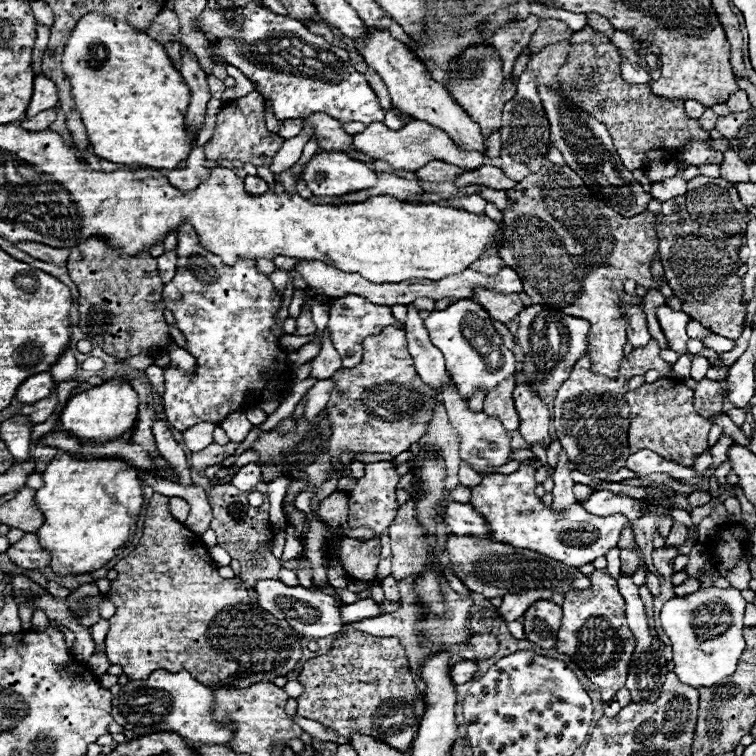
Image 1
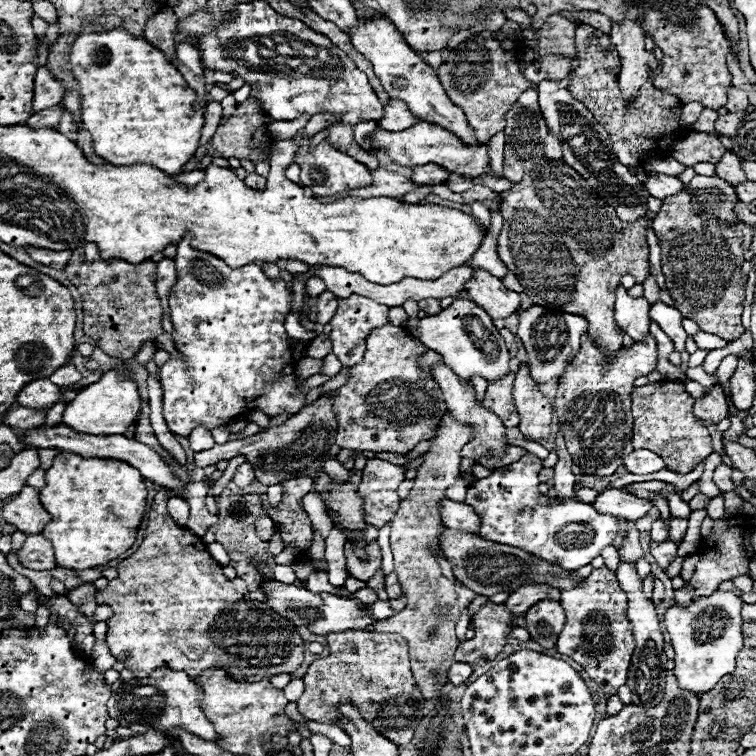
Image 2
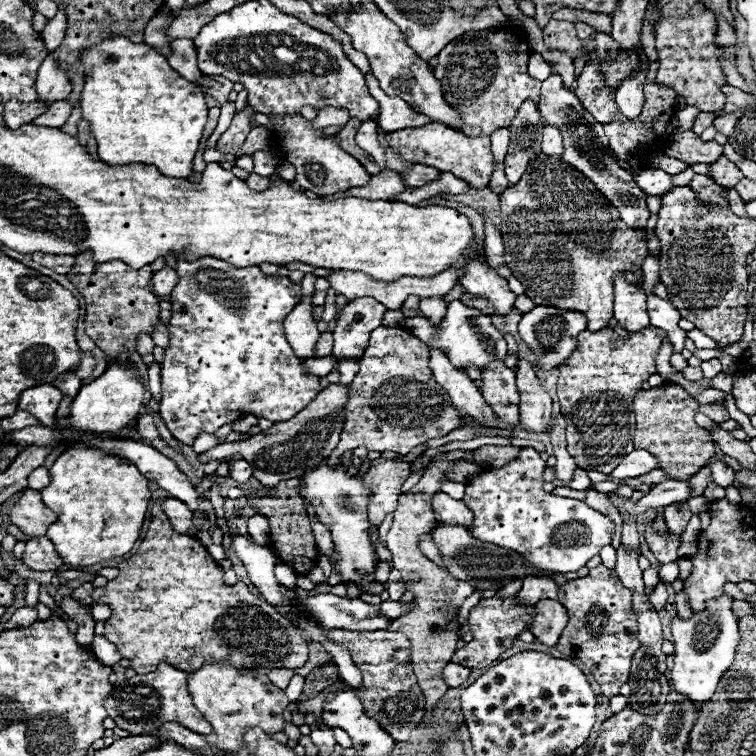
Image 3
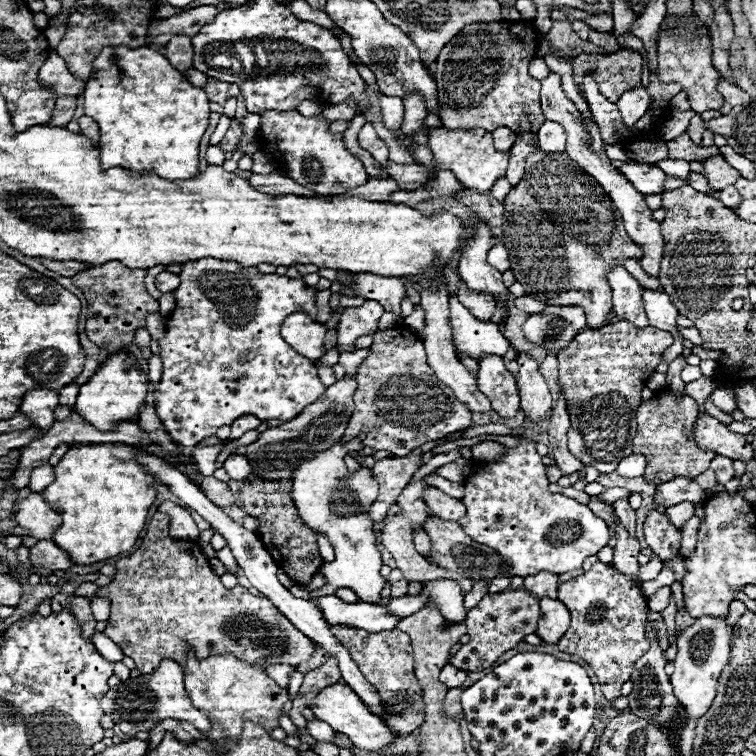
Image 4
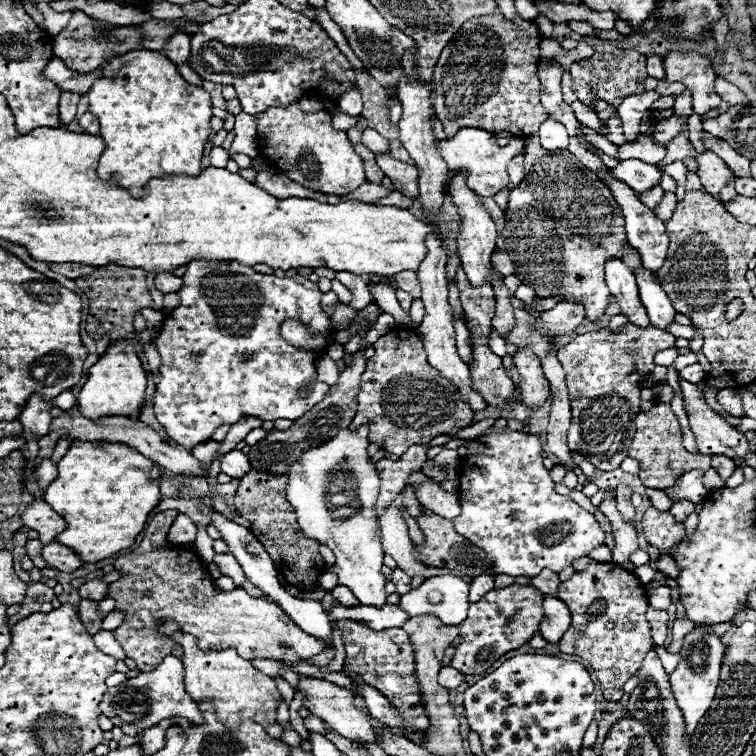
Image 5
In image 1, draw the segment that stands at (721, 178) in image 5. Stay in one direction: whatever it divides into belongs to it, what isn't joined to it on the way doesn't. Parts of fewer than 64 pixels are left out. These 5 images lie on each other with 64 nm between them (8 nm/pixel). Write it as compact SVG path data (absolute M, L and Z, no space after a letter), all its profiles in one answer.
M732 150L724 152L724 162L720 164L720 168L722 168L722 176L724 176L726 180L730 180L732 184L750 180L750 178L748 178L748 164L744 164L744 162L736 156L736 152L732 152Z

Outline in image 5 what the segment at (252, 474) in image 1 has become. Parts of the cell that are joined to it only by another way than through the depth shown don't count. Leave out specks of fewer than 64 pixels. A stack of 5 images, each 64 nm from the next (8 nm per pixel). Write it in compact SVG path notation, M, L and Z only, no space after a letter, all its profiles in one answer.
M232 450L222 458L222 472L232 478L240 480L244 474L248 474L248 470L250 470L250 462L246 454L242 454L240 450Z

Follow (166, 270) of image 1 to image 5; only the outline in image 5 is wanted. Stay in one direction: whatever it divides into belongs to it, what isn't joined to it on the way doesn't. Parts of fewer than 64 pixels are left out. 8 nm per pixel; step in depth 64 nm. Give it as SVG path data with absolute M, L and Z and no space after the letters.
M160 272L160 274L156 274L154 284L160 292L170 294L170 292L178 292L182 288L182 278L174 276L172 272Z

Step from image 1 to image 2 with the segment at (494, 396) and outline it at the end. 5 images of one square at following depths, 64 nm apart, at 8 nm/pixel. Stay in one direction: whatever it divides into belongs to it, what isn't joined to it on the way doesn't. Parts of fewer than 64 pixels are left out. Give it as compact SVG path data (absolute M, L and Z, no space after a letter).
M510 372L502 380L488 384L486 396L482 400L484 408L498 414L506 428L518 426L518 412L516 412L516 406L512 400L512 386L514 386L514 374Z

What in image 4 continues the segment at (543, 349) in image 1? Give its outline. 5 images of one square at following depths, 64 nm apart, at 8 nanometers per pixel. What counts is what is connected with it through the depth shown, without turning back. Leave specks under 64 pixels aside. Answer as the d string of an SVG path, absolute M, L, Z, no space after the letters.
M546 306L522 324L526 340L544 346L550 354L558 354L568 348L582 328L586 328L584 310L576 306Z

